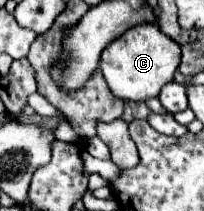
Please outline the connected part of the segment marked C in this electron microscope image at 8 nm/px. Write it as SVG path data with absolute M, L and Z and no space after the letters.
M140 23L132 29L128 29L124 35L120 35L116 41L112 41L102 51L102 57L100 57L100 71L104 73L108 87L112 89L112 93L118 99L124 99L124 101L148 101L152 97L158 97L160 89L174 79L174 71L178 69L178 65L180 65L178 43L174 43L170 37L166 37L156 23Z

